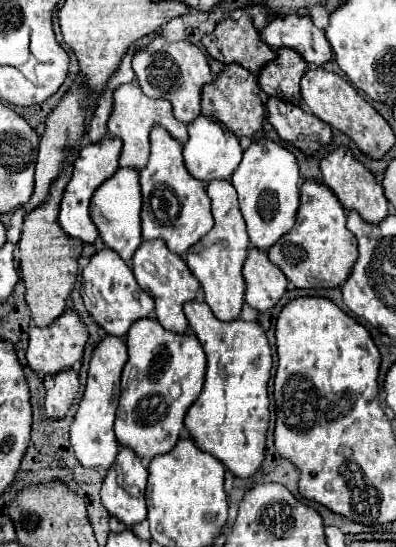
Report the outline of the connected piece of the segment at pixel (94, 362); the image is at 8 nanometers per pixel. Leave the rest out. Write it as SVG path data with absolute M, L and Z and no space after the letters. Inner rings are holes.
M105 335L93 351L85 395L79 403L75 421L71 423L71 431L69 431L71 447L83 467L105 467L107 469L115 461L115 455L119 451L119 443L113 431L113 421L115 421L115 411L117 411L115 397L119 391L119 377L121 377L125 363L127 363L127 345L123 343L123 339Z

